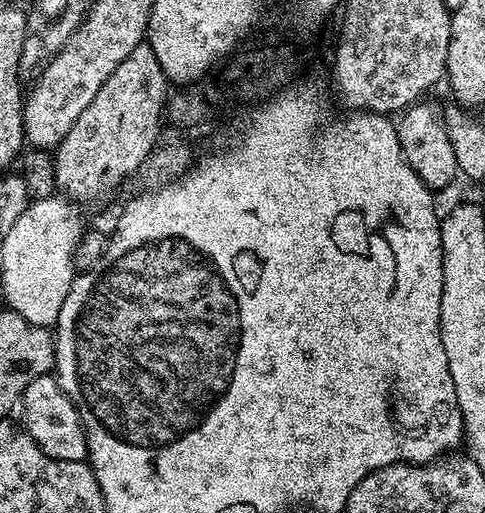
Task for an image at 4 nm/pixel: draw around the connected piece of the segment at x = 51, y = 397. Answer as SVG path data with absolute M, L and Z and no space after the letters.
M56 375L40 376L27 386L27 390L21 395L19 413L20 423L25 433L47 454L56 460L75 462L85 460L88 457L87 442L85 441L85 427L77 413L77 407L67 398L65 391L59 386Z

